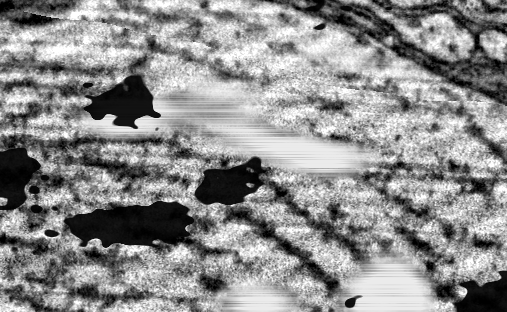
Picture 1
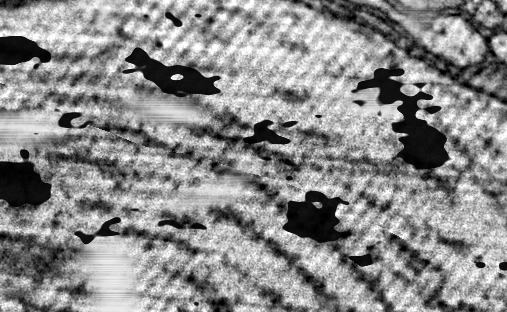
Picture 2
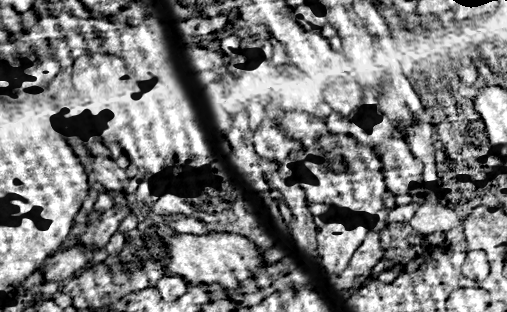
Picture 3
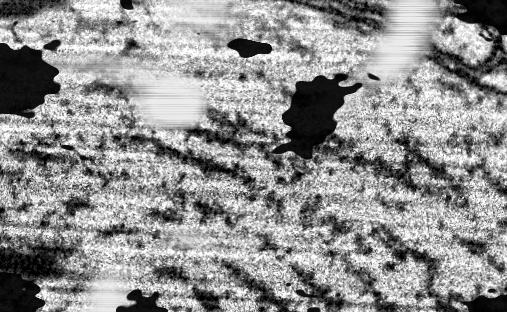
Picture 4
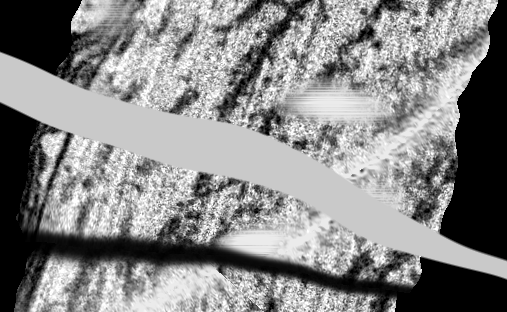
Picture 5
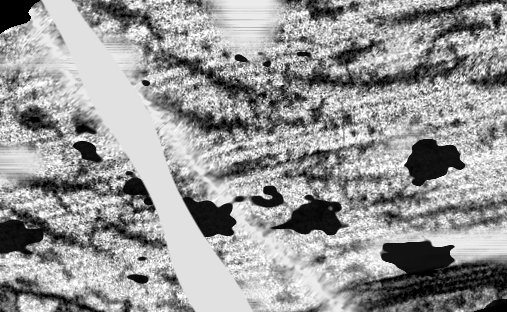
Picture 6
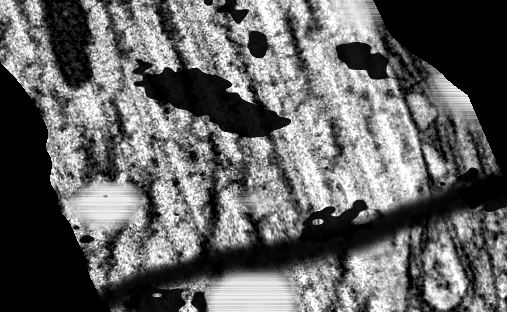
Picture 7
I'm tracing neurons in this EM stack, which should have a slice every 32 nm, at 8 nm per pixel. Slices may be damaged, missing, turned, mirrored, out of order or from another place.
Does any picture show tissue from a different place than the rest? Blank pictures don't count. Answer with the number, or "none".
3

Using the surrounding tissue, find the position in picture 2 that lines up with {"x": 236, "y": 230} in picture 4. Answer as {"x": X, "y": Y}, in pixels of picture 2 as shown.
{"x": 247, "y": 235}

